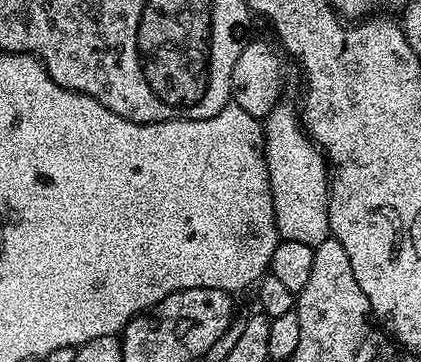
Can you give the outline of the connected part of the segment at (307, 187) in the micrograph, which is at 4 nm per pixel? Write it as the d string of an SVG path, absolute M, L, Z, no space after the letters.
M277 102L263 117L264 160L268 163L268 181L274 202L274 218L281 240L306 242L317 248L330 236L328 217L328 185L330 168L326 157L308 135L298 108L292 104Z

